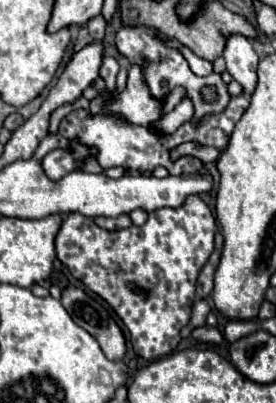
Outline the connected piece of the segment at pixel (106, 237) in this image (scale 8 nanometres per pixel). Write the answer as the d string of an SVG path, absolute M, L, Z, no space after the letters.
M190 196L180 208L162 208L150 212L144 226L130 226L116 232L102 230L88 216L68 214L56 236L56 254L76 280L80 280L114 308L130 332L130 342L136 356L144 360L158 360L176 350L180 342L180 330L190 320L196 300L196 278L214 250L214 234L216 220L210 208L198 196Z

